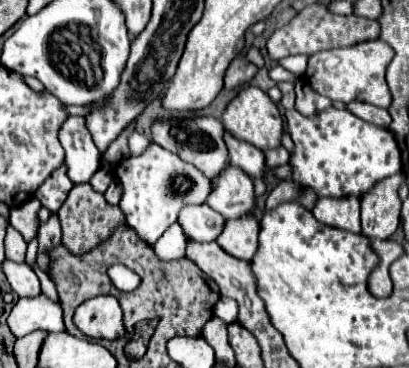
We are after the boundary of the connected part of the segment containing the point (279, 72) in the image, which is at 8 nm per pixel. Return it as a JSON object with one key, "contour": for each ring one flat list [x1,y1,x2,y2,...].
{"contour":[[276,65,269,70,270,78,278,84,283,81,290,81,295,83,297,81,297,77,291,72,287,71,280,65]]}

